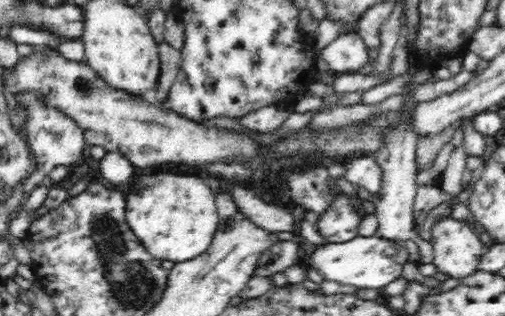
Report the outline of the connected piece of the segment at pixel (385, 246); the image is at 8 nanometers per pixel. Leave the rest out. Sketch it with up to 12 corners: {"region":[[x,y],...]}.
{"region":[[357,235],[317,246],[325,276],[380,289],[412,262],[401,241]]}

